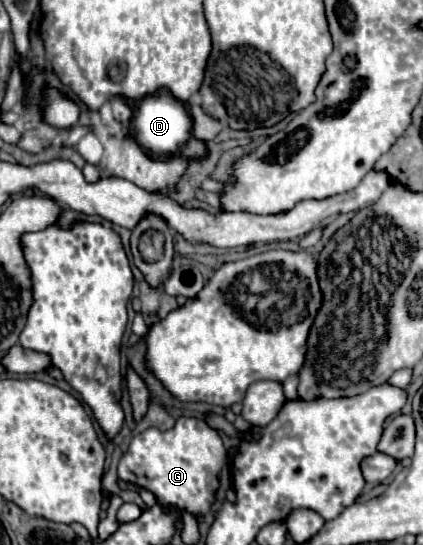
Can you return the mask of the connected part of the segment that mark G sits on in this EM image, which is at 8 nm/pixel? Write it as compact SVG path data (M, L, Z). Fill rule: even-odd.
M181 416L167 432L149 428L135 438L121 456L117 468L119 478L151 490L161 504L175 504L179 510L207 514L213 502L213 492L219 486L217 474L227 458L219 432L201 418ZM131 472L135 480L131 480Z

